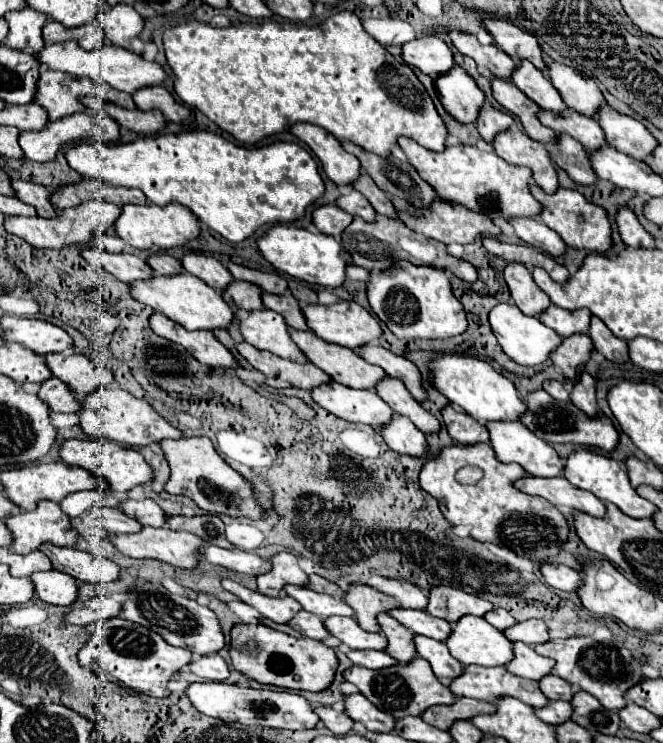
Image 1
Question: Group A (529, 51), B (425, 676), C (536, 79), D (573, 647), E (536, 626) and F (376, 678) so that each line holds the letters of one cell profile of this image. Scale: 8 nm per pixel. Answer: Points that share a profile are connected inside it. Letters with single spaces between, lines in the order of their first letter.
A
B F
C
D
E

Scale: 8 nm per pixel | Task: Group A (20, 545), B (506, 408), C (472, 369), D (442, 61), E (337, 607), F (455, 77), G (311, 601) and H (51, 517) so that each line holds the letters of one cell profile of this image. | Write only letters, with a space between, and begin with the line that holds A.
A H
B C
D
E G
F

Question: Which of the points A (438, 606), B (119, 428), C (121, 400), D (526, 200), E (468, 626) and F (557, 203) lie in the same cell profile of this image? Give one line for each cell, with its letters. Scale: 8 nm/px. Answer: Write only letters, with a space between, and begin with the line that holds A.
A
B C
D
E
F

